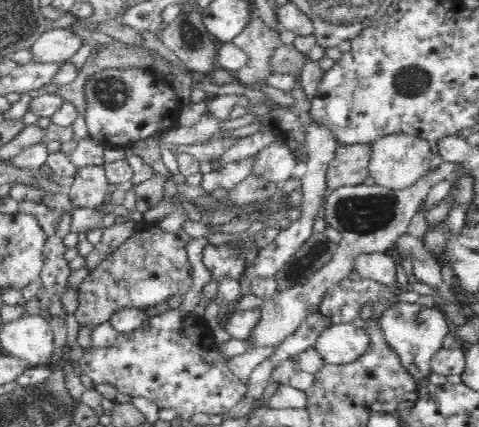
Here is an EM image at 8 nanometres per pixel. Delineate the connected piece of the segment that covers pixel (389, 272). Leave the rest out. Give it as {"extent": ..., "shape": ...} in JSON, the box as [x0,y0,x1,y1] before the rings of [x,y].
{"extent":[355,252,397,286],"shape":[[[386,252],[360,254],[356,258],[355,270],[362,278],[389,286],[397,282],[396,262]]]}

